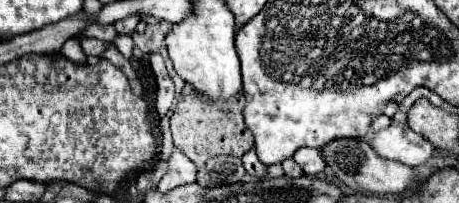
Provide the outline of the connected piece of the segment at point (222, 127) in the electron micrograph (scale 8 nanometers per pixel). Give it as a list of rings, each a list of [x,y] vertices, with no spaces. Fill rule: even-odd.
[[[184,86],[182,96],[170,116],[170,128],[172,128],[172,136],[174,136],[174,146],[178,146],[196,166],[202,166],[208,158],[212,156],[242,156],[246,154],[252,146],[254,146],[254,138],[252,132],[246,130],[244,126],[244,96],[240,94],[238,100],[228,102],[226,104],[226,112],[206,100],[204,96],[200,96],[192,86]]]

